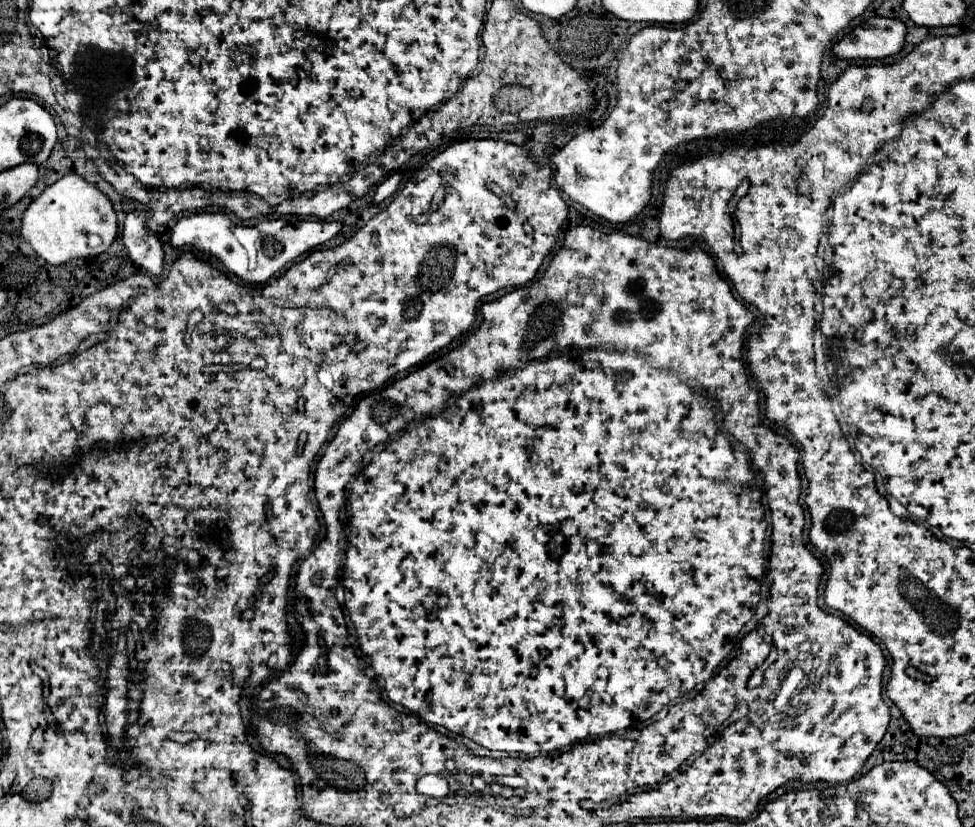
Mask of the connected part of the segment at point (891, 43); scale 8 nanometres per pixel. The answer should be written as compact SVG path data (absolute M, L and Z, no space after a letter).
M875 17L873 27L855 27L839 43L833 45L833 53L839 59L885 59L901 53L905 45L907 27L899 19Z

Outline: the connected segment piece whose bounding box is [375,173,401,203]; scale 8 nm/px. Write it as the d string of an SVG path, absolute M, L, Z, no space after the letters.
M399 173L389 175L389 177L387 177L379 187L377 187L377 191L375 191L375 203L379 203L379 201L391 197L391 195L397 191L399 181L401 181L401 175L399 175Z

